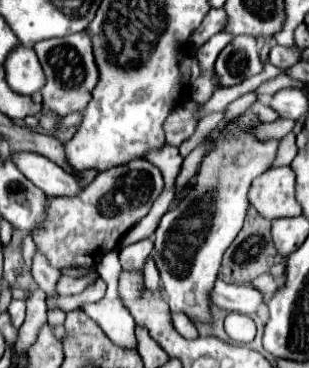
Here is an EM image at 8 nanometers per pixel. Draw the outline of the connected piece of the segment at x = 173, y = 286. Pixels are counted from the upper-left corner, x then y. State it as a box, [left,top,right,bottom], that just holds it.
[152,113,276,325]

